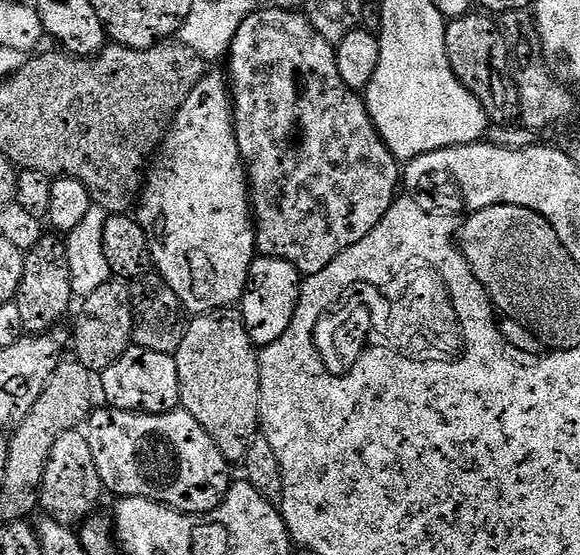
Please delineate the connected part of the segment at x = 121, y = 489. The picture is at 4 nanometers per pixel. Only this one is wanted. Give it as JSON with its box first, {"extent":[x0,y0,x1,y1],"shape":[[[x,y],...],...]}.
{"extent":[86,405,216,499],"shape":[[[109,405],[91,410],[90,428],[86,439],[90,442],[88,453],[100,465],[118,463],[118,499],[138,497],[138,463],[142,463],[142,477],[208,477],[208,453],[216,450],[216,441],[184,410],[169,411],[163,415],[145,415],[143,411],[118,411]]]}

